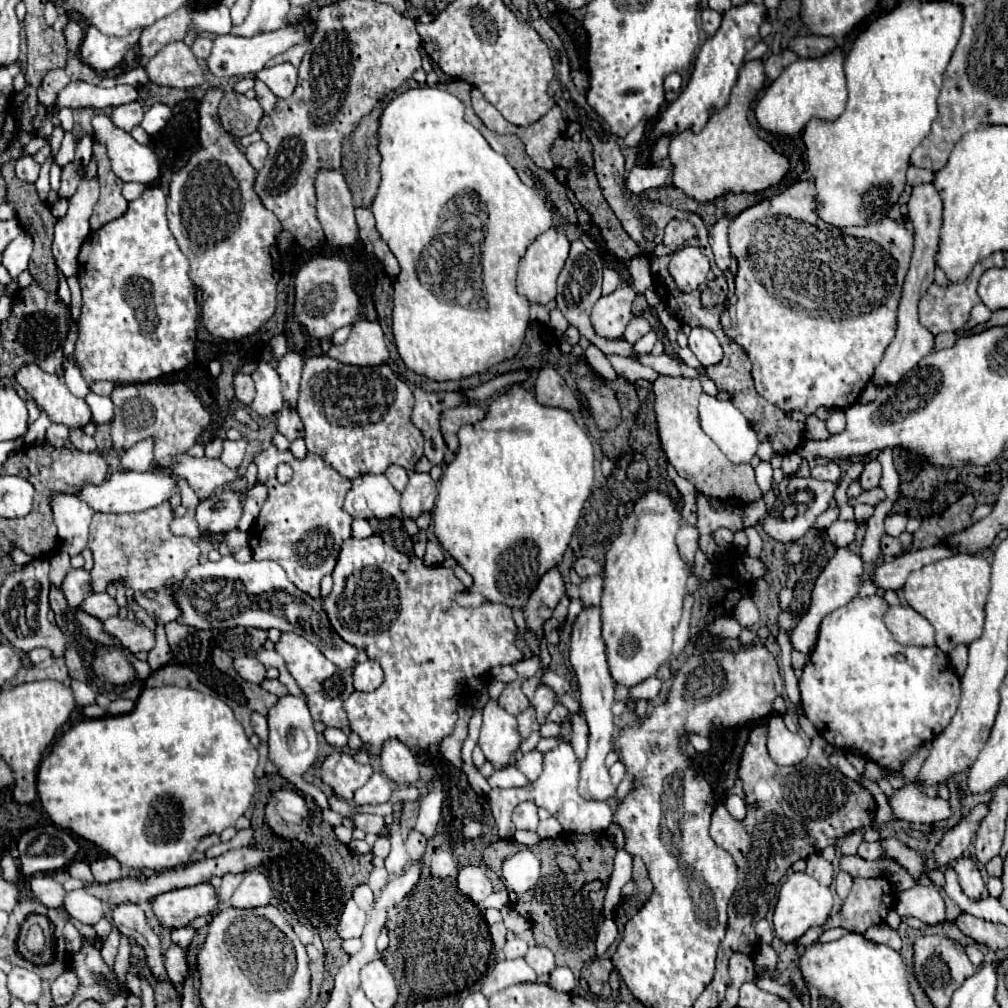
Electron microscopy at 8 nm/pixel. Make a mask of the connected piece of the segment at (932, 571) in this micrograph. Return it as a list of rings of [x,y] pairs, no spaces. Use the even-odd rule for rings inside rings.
[[[954,553],[952,557],[940,559],[926,565],[906,579],[902,593],[906,603],[930,621],[936,631],[936,645],[950,653],[956,645],[970,645],[980,637],[984,625],[984,603],[990,591],[990,563],[982,555]]]

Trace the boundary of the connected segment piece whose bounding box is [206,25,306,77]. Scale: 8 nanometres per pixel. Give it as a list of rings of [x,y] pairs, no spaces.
[[[288,25],[272,33],[258,33],[252,37],[234,37],[234,35],[216,35],[212,41],[212,53],[206,59],[206,67],[216,77],[234,77],[234,75],[248,75],[258,73],[266,61],[274,55],[284,53],[288,47],[306,39],[306,33],[300,27]]]

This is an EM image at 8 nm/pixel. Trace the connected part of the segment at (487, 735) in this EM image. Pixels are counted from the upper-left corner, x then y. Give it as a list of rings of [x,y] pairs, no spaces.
[[[490,699],[484,707],[484,721],[478,745],[496,769],[508,765],[514,751],[520,747],[518,721],[504,707],[500,707],[496,699]]]

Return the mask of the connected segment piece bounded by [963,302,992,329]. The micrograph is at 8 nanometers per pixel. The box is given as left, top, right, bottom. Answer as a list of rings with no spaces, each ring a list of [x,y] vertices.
[[[980,302],[972,309],[970,313],[970,318],[963,329],[972,328],[978,324],[982,324],[990,319],[992,312]]]

